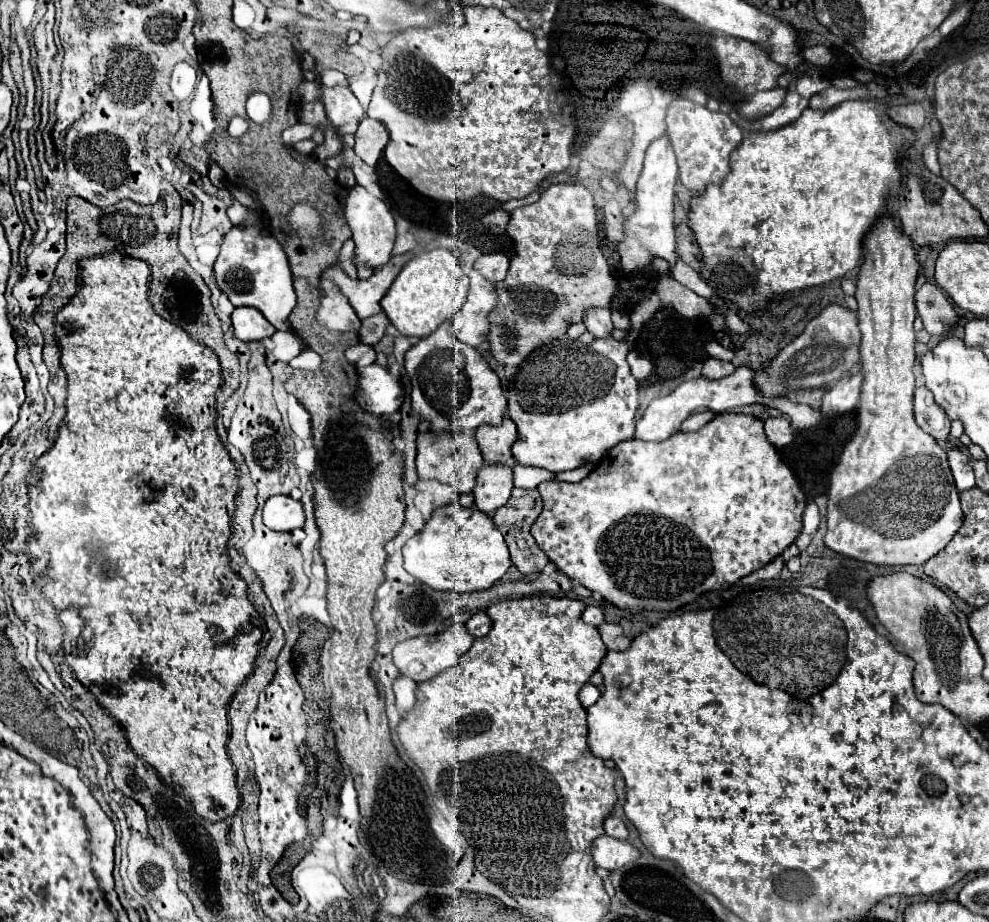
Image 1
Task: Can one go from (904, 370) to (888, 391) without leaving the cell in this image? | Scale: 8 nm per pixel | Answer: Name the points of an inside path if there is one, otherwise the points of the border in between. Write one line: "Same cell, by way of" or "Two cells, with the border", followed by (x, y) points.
Same cell, by way of (895, 381)

